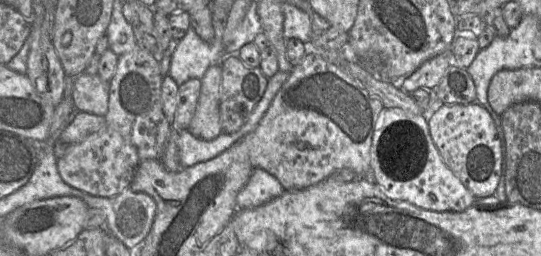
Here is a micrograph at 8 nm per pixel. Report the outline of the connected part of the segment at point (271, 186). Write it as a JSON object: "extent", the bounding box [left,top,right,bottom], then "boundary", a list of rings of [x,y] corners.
{"extent":[237,168,283,210],"boundary":[[[254,168],[249,180],[237,194],[237,210],[259,207],[283,194],[283,186],[273,175],[261,168]]]}

